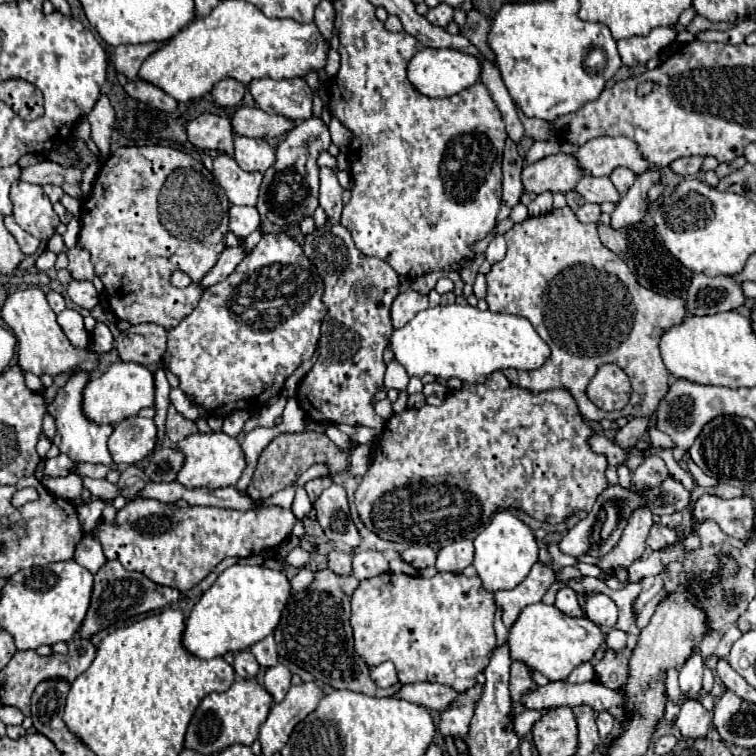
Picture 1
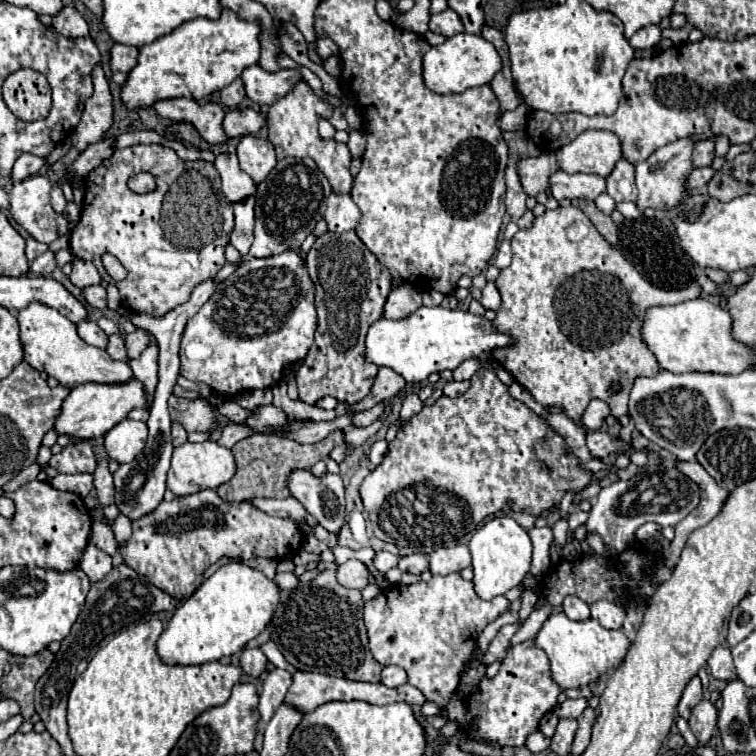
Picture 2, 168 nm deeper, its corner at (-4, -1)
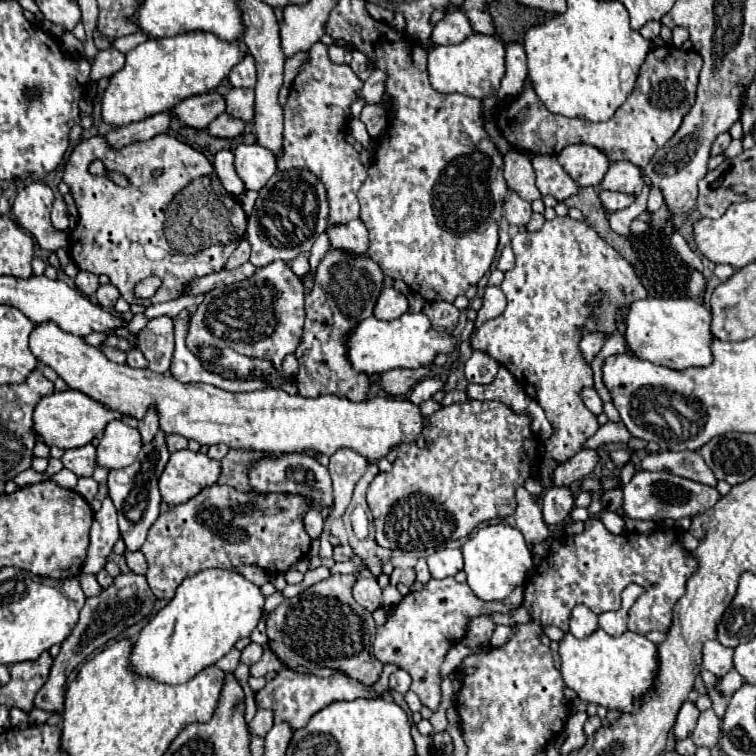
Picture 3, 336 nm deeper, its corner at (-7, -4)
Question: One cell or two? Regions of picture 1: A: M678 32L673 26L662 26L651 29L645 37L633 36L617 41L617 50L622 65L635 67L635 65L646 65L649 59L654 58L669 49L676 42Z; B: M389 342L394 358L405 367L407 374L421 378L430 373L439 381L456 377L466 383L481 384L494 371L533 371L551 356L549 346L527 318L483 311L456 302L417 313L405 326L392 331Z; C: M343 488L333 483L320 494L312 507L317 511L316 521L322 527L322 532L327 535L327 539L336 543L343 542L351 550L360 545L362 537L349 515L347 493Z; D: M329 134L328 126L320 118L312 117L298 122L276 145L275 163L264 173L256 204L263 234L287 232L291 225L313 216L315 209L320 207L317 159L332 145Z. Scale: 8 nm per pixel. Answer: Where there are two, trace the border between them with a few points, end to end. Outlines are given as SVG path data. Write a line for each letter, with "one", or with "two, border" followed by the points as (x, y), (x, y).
A: one
B: one
C: one
D: one

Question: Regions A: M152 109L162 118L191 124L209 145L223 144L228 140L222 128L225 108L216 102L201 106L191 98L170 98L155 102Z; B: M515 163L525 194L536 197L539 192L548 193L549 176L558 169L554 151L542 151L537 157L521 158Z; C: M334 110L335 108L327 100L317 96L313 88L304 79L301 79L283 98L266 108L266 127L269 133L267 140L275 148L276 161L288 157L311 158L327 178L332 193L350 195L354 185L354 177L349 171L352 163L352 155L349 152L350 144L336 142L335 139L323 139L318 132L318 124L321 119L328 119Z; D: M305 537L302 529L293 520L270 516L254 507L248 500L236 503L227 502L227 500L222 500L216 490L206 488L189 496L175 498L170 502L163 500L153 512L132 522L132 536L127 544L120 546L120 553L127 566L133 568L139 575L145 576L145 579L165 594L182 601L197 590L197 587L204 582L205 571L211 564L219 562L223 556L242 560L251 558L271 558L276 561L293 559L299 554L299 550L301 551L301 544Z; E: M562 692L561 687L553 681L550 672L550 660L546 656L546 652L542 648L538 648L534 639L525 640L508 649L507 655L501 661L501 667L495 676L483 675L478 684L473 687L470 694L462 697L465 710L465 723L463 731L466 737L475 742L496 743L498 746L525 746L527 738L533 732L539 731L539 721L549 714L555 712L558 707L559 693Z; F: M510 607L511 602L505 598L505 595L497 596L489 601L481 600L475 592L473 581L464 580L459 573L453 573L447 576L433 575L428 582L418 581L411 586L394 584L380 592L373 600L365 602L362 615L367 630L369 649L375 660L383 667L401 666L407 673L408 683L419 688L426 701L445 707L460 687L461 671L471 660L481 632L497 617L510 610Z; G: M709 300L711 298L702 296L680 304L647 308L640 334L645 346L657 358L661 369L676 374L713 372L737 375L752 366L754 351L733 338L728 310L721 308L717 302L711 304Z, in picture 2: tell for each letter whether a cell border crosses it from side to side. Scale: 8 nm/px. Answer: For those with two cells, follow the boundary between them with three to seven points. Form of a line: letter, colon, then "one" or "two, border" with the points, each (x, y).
A: one
B: one
C: one
D: one
E: one
F: one
G: one

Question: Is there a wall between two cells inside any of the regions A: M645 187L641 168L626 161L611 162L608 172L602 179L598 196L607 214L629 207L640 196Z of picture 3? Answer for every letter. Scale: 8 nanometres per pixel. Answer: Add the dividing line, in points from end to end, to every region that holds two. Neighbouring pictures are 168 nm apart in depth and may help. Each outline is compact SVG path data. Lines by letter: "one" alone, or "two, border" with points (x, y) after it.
A: two, border (599, 189), (619, 191), (635, 197)

